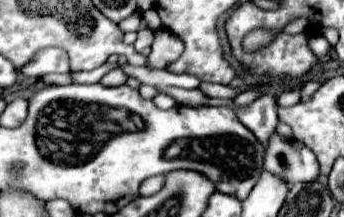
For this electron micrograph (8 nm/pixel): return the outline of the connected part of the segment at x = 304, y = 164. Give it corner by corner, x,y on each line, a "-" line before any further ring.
273,133
265,151
265,169
273,175
283,177
287,183
315,181
319,175
319,163
307,145
293,137
281,137

